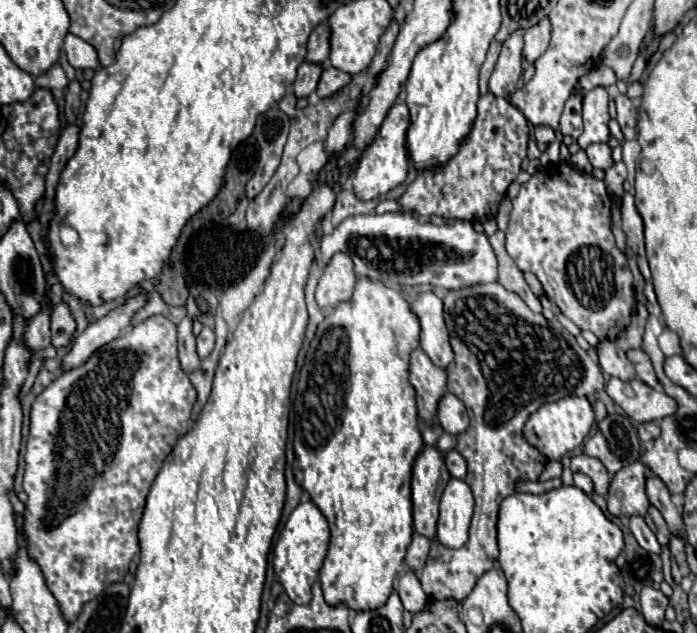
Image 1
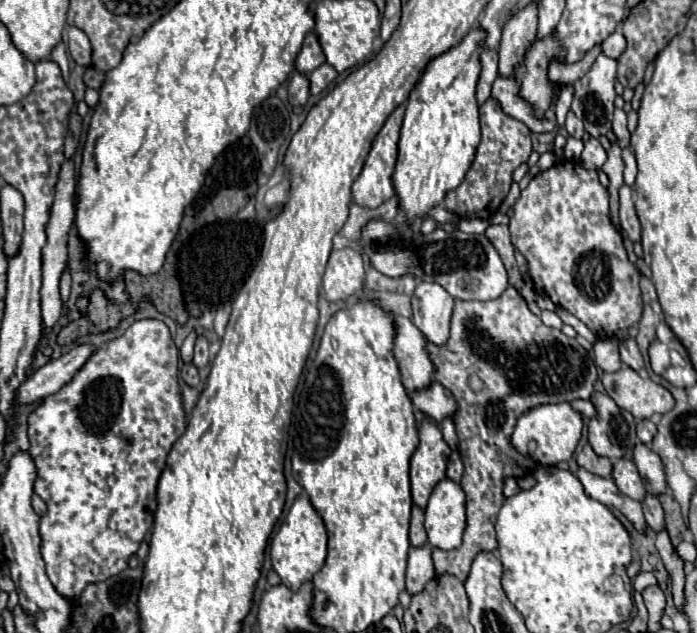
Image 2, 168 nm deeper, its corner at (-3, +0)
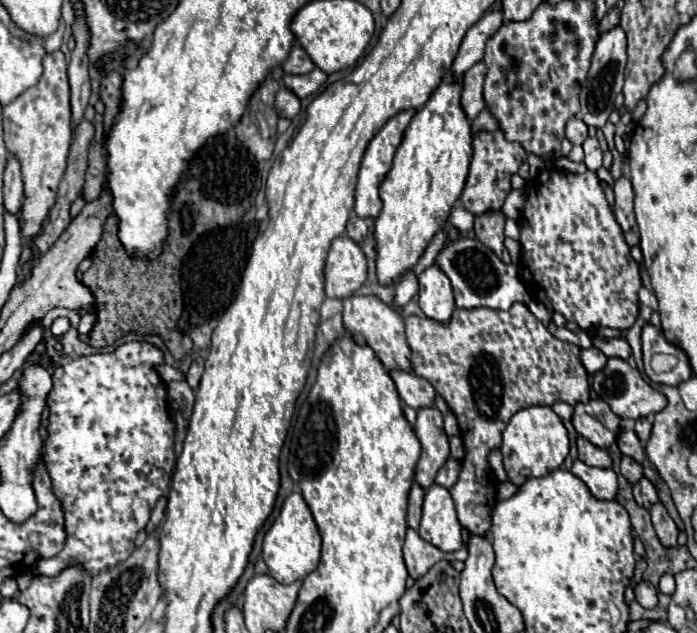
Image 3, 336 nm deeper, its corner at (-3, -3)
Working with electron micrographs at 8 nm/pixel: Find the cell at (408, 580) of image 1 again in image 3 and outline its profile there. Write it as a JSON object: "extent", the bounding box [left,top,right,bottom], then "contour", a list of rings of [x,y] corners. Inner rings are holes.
{"extent":[403,528,469,581],"contour":[[[462,528],[461,536],[463,547],[460,550],[453,553],[443,553],[441,549],[423,541],[417,535],[417,531],[407,529],[407,539],[405,539],[405,545],[403,545],[403,559],[405,559],[405,565],[407,565],[409,577],[413,577],[415,581],[421,579],[421,575],[425,575],[425,571],[429,571],[429,567],[433,567],[435,563],[439,563],[441,560],[465,561],[468,557],[467,540],[469,532]]]}

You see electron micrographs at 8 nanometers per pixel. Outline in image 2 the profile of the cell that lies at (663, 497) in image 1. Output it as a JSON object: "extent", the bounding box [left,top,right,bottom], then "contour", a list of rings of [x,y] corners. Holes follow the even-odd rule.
{"extent":[633,442,667,496],"contour":[[[637,442],[633,448],[633,462],[635,462],[635,466],[645,482],[647,492],[653,492],[653,496],[665,492],[667,484],[665,484],[663,464],[661,464],[661,458],[651,448]]]}

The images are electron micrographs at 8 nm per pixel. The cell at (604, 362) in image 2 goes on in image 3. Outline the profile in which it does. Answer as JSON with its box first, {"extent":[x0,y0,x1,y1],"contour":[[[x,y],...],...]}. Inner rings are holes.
{"extent":[581,347,607,373],"contour":[[[591,347],[591,349],[581,349],[581,361],[589,373],[597,373],[601,371],[601,367],[605,367],[607,357],[601,355],[597,347]]]}

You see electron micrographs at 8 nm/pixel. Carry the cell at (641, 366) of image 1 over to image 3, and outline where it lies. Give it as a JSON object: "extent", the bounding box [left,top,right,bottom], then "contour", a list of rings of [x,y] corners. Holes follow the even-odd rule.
{"extent":[593,337,631,361],"contour":[[[593,337],[593,345],[603,351],[607,357],[619,357],[629,361],[631,359],[631,347],[625,339],[605,339],[605,337]]]}

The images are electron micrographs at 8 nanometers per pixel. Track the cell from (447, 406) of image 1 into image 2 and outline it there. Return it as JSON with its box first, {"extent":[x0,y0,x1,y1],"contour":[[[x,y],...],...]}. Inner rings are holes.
{"extent":[409,382,457,424],"contour":[[[433,382],[425,390],[409,392],[409,398],[423,414],[431,416],[437,424],[441,424],[443,418],[453,416],[457,410],[457,402],[453,400],[453,394],[437,382]]]}

